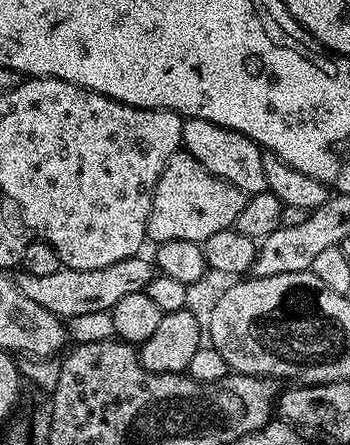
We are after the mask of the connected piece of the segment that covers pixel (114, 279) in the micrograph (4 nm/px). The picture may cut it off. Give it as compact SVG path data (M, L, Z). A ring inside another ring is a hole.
M137 255L130 259L122 259L118 263L110 263L110 267L102 267L96 271L78 271L77 269L65 269L61 267L54 271L54 275L30 275L21 272L18 284L26 299L34 299L38 307L46 307L61 319L71 319L78 315L90 315L90 311L111 311L123 299L131 293L143 293L146 286L154 276L154 265L144 255Z

